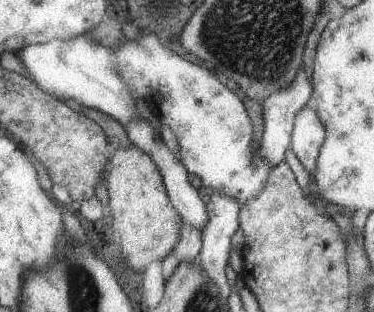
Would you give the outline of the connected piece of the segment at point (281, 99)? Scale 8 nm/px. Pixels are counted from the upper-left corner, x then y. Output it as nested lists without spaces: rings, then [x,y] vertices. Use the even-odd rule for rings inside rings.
[[[297,69],[296,77],[293,82],[282,91],[269,95],[261,102],[262,119],[264,120],[262,135],[259,138],[257,147],[257,158],[268,162],[270,167],[275,166],[278,162],[283,161],[283,153],[287,150],[290,143],[290,136],[294,125],[294,118],[306,104],[311,103],[312,88],[307,81],[306,72]]]

